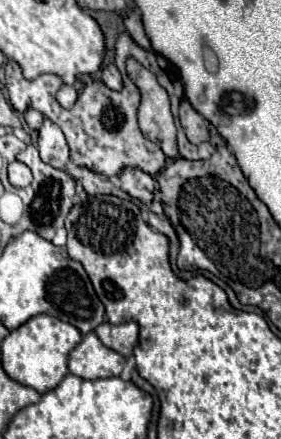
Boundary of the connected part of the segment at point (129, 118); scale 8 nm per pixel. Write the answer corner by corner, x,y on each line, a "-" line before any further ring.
121,34
117,40
117,52
115,52
115,64
119,72
123,74
123,90
115,92
109,90
101,80
95,80
83,88
83,94
77,98
75,106
71,110
61,108
57,112
57,102
49,98
41,98
43,102
37,102
39,110
51,118
65,134
69,150
71,150
71,162
77,166
87,166
89,170
97,174
105,174
107,178
117,176
123,168
137,168
147,172
149,176
159,174
165,168
165,154
161,148
153,142
149,142
139,126
137,126
137,106
139,106
139,94
137,88
129,82
125,72
125,52
141,50
127,34

